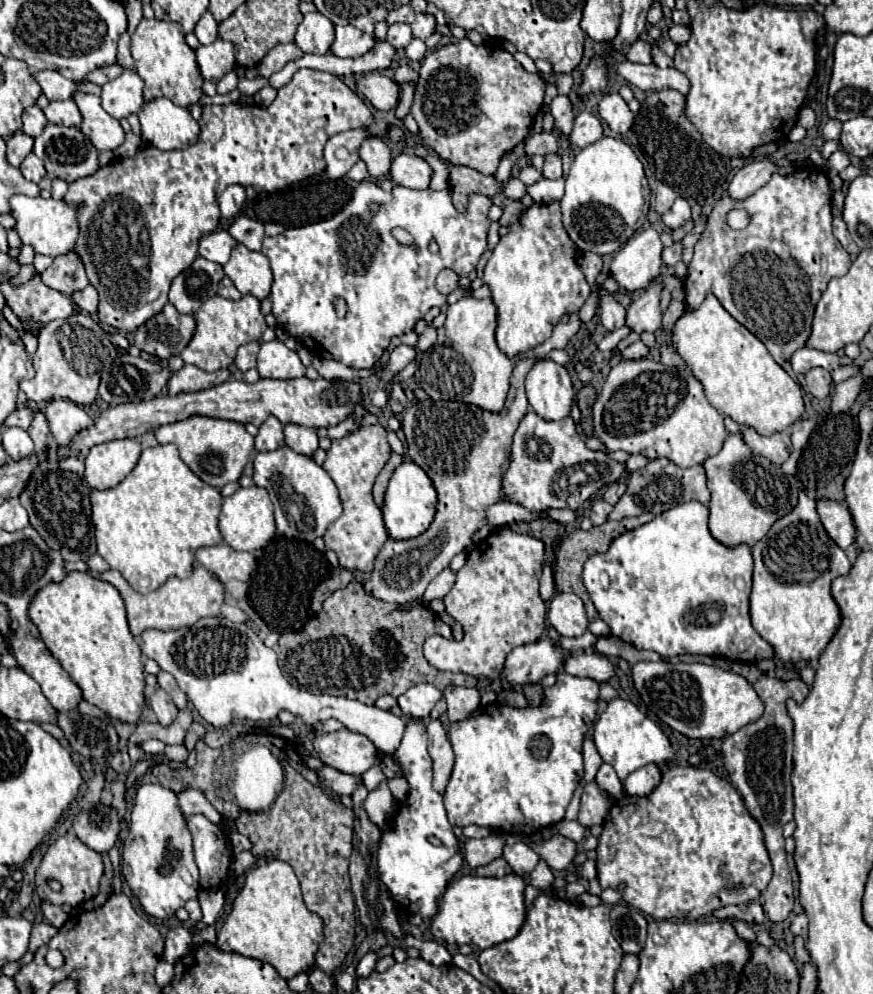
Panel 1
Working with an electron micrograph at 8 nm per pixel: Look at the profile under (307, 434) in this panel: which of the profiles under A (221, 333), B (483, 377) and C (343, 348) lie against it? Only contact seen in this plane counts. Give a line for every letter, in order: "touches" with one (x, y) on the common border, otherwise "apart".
A: apart
B: apart
C: apart

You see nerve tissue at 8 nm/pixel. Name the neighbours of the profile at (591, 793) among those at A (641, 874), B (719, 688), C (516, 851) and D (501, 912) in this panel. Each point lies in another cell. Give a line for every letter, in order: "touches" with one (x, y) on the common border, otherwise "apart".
A: touches (606, 813)
B: apart
C: apart
D: apart

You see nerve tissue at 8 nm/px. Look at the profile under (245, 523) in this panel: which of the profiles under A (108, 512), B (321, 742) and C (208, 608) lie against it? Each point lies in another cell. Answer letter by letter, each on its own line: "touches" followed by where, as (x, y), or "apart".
A: touches (217, 522)
B: apart
C: apart

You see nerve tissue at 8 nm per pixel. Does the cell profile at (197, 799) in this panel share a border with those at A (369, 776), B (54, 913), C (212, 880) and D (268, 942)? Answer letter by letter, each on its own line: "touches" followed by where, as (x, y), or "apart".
A: apart
B: apart
C: touches (204, 816)
D: apart

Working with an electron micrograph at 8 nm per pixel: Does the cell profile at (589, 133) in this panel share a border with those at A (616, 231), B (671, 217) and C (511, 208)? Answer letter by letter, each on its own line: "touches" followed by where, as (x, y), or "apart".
A: touches (590, 144)
B: apart
C: apart

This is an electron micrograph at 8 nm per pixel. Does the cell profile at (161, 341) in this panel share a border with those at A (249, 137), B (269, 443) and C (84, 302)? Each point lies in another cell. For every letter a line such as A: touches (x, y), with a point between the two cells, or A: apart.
A: touches (149, 318)
B: apart
C: apart

